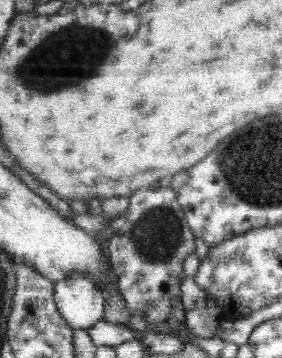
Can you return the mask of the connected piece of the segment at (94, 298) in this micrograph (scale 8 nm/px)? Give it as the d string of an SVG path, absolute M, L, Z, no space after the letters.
M80 274L55 283L54 302L72 329L87 330L102 320L105 312L105 297L98 280Z

